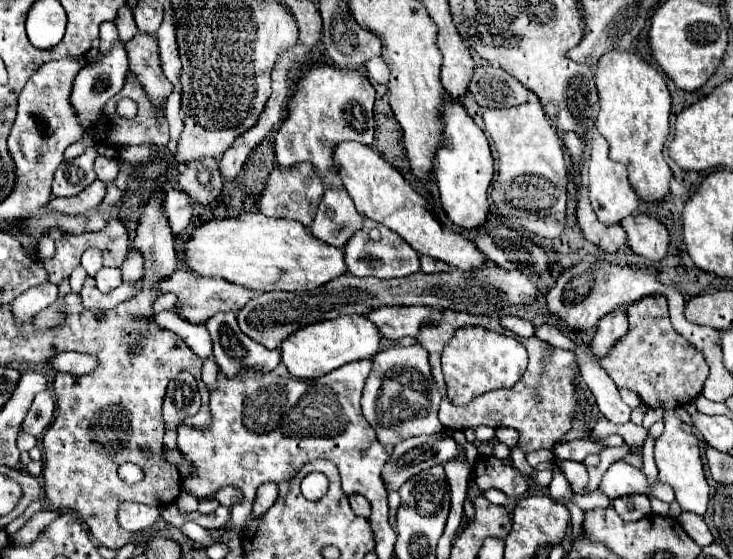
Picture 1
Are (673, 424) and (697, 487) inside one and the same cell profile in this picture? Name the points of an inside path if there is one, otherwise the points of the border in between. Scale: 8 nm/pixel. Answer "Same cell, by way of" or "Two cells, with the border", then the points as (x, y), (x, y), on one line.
Same cell, by way of (675, 458)

